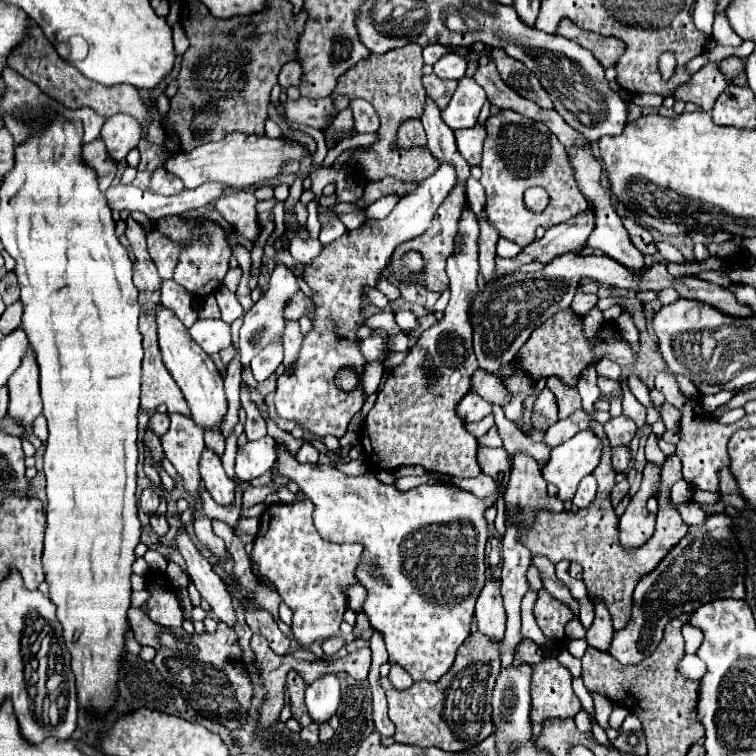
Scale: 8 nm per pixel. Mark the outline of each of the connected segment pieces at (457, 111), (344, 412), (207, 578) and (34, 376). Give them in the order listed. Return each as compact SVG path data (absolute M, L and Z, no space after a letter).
M462 77L448 107L442 111L442 119L452 131L474 127L484 103L486 91L474 79Z
M450 163L440 165L438 171L430 175L430 179L418 183L416 191L404 195L386 219L360 225L356 231L346 231L346 235L342 235L338 243L324 245L322 253L310 265L306 265L304 279L318 293L312 299L316 305L316 319L314 329L304 337L298 361L294 365L294 375L282 375L278 379L274 401L280 417L298 421L302 427L310 429L320 437L342 437L346 433L350 419L360 411L364 403L362 387L352 393L344 393L334 385L334 375L342 367L352 365L360 375L364 371L366 361L358 351L358 339L354 335L354 329L364 319L360 315L362 287L376 283L400 243L422 235L430 227L430 219L434 217L436 207L446 199L454 183L454 167L450 167Z
M178 529L174 543L176 543L180 555L184 557L186 573L192 579L192 583L196 585L196 589L200 591L202 599L208 601L208 605L212 607L212 611L218 615L220 621L224 621L226 625L232 627L236 619L234 619L232 601L230 601L224 581L212 571L210 561L200 555L198 547L194 545L194 541L186 529Z
M28 349L20 367L8 379L8 389L10 389L8 415L20 421L20 425L24 427L24 433L22 433L24 439L32 435L32 423L42 413L38 379L40 377L38 377L38 365L34 359L34 351Z

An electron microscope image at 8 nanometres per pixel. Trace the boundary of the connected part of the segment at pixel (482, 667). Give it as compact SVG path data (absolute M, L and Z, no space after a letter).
M482 631L470 633L470 637L462 643L462 647L458 649L456 661L450 667L450 671L436 683L430 681L418 681L414 683L408 691L398 693L392 689L390 681L384 677L382 679L382 687L386 691L388 697L388 717L390 721L396 725L396 733L394 733L394 741L398 743L406 743L406 745L416 745L416 747L438 747L442 751L466 751L474 745L478 745L480 741L484 741L490 731L490 691L494 687L494 679L500 671L500 643L494 639L488 639L486 635L482 635Z

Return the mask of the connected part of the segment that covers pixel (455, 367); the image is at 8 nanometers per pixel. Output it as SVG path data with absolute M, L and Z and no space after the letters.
M464 203L458 225L460 231L456 235L456 249L446 261L452 297L444 309L444 319L426 329L418 343L410 349L406 361L390 371L364 421L364 461L374 469L394 471L404 465L422 465L428 471L450 477L480 475L476 461L478 441L464 429L462 419L456 415L456 405L468 393L470 377L478 369L476 355L472 351L472 327L466 315L470 295L478 291L478 221L470 203Z

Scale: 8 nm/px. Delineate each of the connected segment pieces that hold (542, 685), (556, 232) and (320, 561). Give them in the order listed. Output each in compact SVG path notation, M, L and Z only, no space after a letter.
M544 657L532 667L532 715L534 735L538 735L542 719L574 717L582 705L572 691L570 671L558 659Z
M590 209L582 219L570 219L566 223L560 223L546 231L542 239L532 241L522 249L522 253L516 259L496 259L496 277L514 273L522 263L538 261L538 263L550 263L554 257L564 253L582 253L582 243L586 243L586 235L590 235L590 227L594 225L594 219L590 219Z
M302 499L298 503L274 503L260 515L260 531L254 539L254 561L262 575L266 575L280 593L282 601L294 611L292 631L302 647L316 641L326 641L340 633L342 615L348 607L346 587L358 583L356 567L362 561L364 547L324 543L312 521L312 503Z

